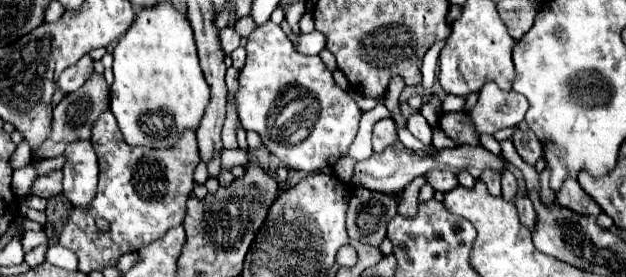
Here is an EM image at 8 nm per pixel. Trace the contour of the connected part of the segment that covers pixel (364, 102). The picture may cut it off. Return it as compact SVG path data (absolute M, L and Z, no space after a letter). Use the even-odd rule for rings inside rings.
M355 93L353 97L357 105L360 107L360 109L363 112L373 109L376 105L384 104L384 99L385 99L384 97L376 98L376 99L369 98L358 93Z

